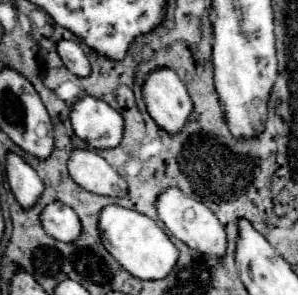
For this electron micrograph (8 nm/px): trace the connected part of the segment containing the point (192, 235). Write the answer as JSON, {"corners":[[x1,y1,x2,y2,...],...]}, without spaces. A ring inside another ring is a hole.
{"corners":[[168,188,158,198,158,214,160,214,160,220,166,224,166,228,192,250,208,256,226,254,226,230,222,228,216,214,210,212,210,208,206,208,202,202,184,196,178,188]]}

